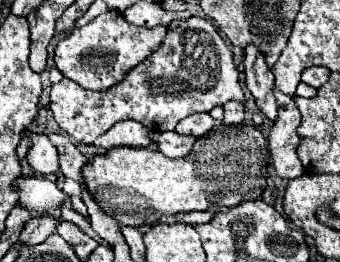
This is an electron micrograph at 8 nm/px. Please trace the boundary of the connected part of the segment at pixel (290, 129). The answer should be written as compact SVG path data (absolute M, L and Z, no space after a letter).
M276 91L278 101L278 119L272 123L268 133L268 145L270 145L270 157L274 161L276 175L282 179L294 179L304 173L302 163L296 155L298 147L298 125L300 125L300 113L294 105L294 97L284 97L284 93Z

